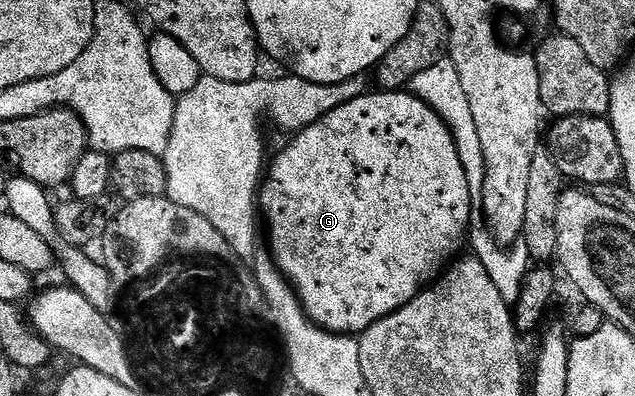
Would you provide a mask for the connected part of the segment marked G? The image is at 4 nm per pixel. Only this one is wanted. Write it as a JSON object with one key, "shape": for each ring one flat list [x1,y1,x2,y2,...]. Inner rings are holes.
{"shape":[[367,92,363,96,359,96,355,100,351,100,347,104,343,104,339,108,335,108,335,112,327,112,327,116,323,116,323,120,319,120,315,124,306,126,304,130,298,130,292,135,293,138,281,151,277,154,277,159,270,161,267,166,267,173,264,175,263,181,259,187,259,214,263,219,263,226,269,229,269,250,277,269,284,274,286,281,292,286,297,299,301,301,301,307,305,309,305,317,309,321,314,322,317,326,330,330,333,334,347,334,350,336,360,336,367,328,371,328,371,324,375,324,379,320,383,320,383,316,391,316,391,312,395,312,399,308,406,306,416,294,421,293,426,286,430,285,446,269,447,264,454,261,457,249,466,241,467,235,470,233,470,218,472,216,471,192,468,191,467,177,463,170,463,163,459,160,459,151,456,147,455,140,452,138,452,132,447,124,441,119,431,107,423,100,417,98,410,92]]}

